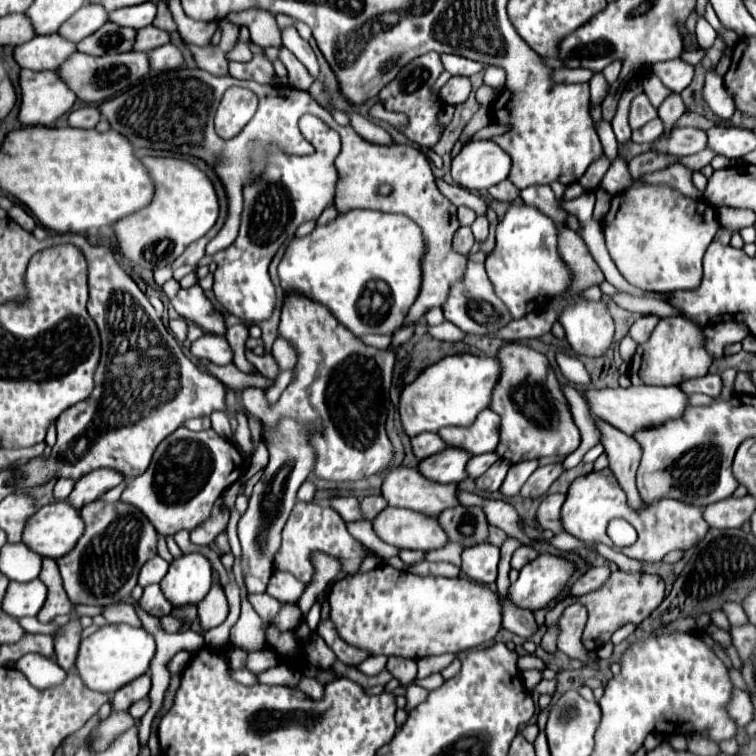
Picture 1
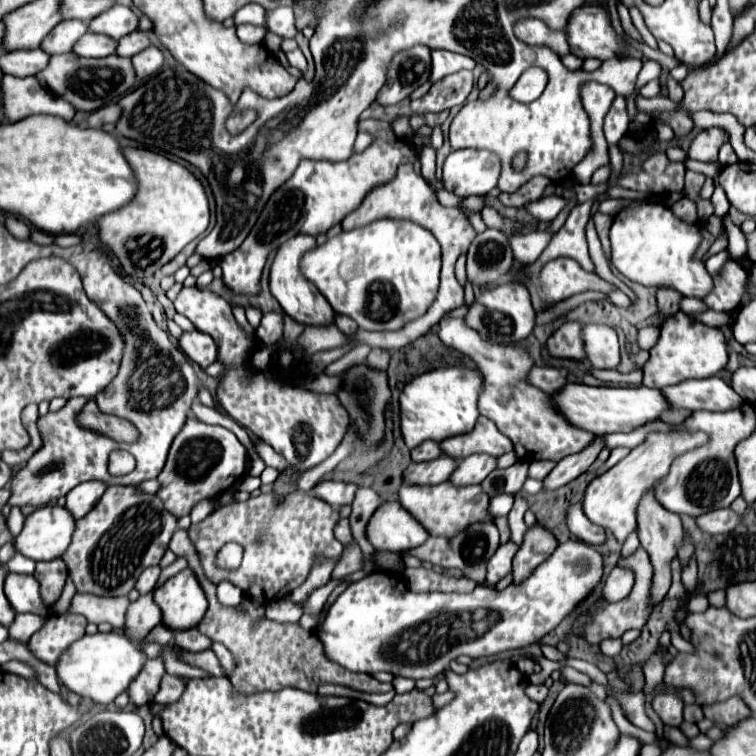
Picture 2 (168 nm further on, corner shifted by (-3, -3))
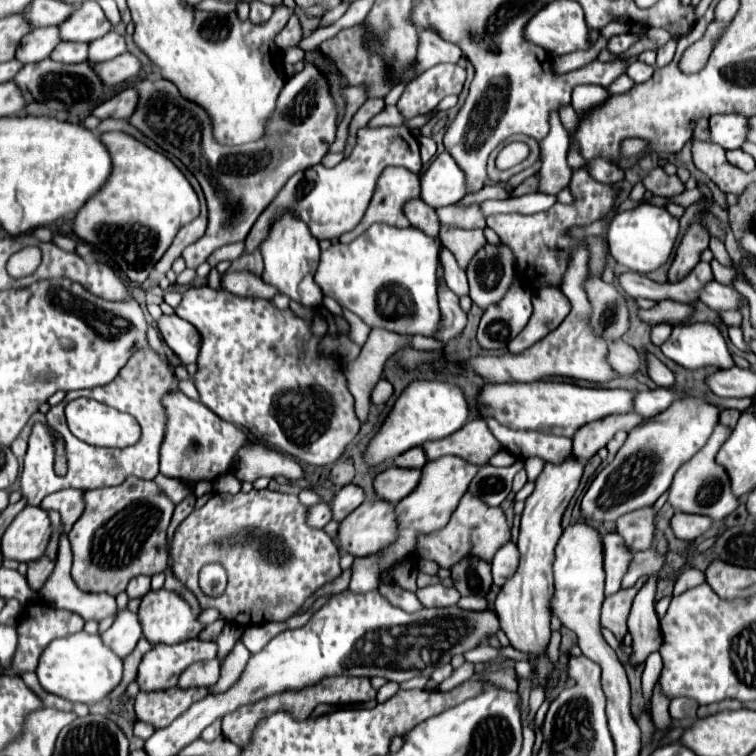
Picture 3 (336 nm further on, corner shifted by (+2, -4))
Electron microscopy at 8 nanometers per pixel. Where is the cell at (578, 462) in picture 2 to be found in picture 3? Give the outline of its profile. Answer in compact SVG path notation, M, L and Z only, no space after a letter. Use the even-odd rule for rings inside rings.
M635 412L622 414L622 416L610 416L608 420L600 420L600 422L592 422L590 426L584 426L580 432L576 432L576 436L572 438L574 442L574 450L572 456L576 460L588 462L600 448L604 448L616 432L624 430L630 432L632 428L640 424L643 417Z

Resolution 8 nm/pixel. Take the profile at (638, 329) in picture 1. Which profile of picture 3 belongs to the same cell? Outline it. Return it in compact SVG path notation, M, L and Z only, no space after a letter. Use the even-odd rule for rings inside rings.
M690 226L684 234L676 258L668 270L668 282L684 280L684 276L700 262L700 254L708 248L708 234L700 226Z

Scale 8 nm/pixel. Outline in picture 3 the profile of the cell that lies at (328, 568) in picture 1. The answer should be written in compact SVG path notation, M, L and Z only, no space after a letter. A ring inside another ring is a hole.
M314 504L314 506L310 506L308 520L310 520L310 524L314 524L318 528L324 528L332 520L330 506L328 504Z

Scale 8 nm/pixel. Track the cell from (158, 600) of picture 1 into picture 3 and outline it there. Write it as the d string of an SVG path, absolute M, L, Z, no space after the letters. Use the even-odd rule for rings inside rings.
M124 608L118 612L114 624L102 634L102 640L120 658L124 658L126 654L130 654L134 650L140 636L142 636L142 624L140 624L136 612L130 612L128 608Z

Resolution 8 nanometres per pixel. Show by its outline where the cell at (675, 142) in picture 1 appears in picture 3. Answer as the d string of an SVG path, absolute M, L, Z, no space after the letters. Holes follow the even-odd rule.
M716 114L710 118L708 142L720 144L724 150L736 150L746 140L748 120L740 114Z

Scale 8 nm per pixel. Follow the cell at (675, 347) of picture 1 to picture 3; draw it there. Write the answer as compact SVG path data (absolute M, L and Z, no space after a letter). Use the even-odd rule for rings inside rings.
M690 322L690 324L676 324L672 328L670 338L662 344L662 354L670 360L674 360L676 364L680 364L686 370L698 370L698 368L718 368L718 370L726 370L728 368L728 346L724 336L720 334L720 330L712 324L706 322Z

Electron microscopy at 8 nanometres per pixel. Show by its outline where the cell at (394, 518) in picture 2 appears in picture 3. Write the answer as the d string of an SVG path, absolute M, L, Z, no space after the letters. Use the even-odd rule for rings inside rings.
M366 500L356 512L340 522L340 550L354 556L370 556L388 548L398 536L398 520L394 506L386 500Z

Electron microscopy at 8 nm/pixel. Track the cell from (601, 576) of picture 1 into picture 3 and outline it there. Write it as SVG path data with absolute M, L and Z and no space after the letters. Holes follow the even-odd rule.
M648 548L648 550L644 550L644 552L638 552L638 554L634 556L634 560L630 562L628 572L626 572L624 578L622 578L622 590L634 586L640 576L650 576L652 572L660 572L662 564L664 564L664 556L658 558L658 556L654 554L654 548Z

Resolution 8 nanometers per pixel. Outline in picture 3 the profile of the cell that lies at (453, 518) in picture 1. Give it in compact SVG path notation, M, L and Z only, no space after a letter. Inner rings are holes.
M466 556L460 562L456 562L450 568L452 582L458 588L462 596L468 594L480 594L486 596L486 592L492 586L492 576L490 576L490 562L482 560L480 556Z

